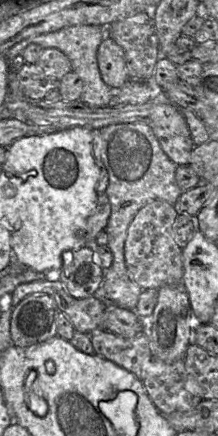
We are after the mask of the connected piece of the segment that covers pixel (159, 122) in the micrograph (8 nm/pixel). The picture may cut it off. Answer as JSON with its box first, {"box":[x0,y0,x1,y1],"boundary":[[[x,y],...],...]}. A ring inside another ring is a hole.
{"box":[150,103,195,165],"boundary":[[[155,103],[151,109],[150,127],[162,150],[176,165],[189,165],[195,145],[188,125],[173,103]]]}

